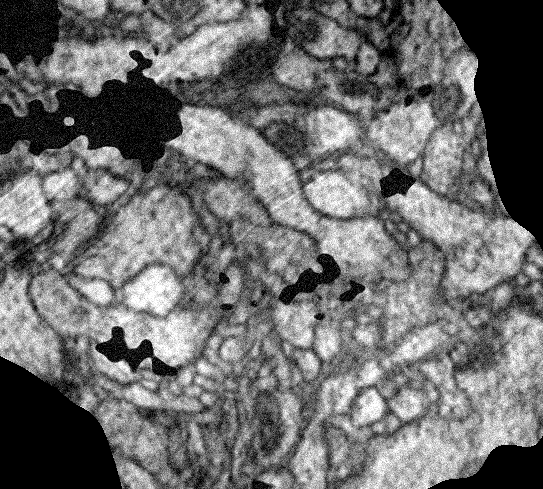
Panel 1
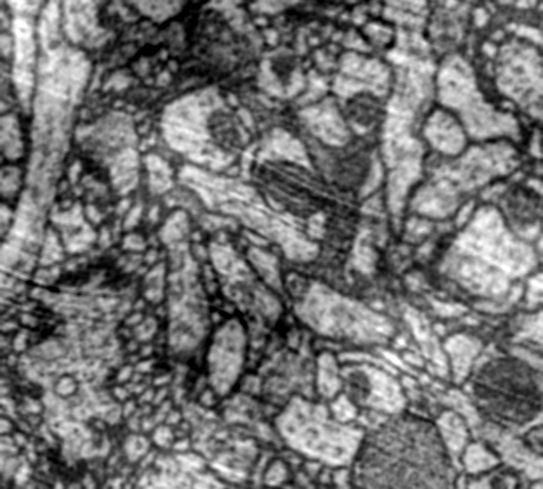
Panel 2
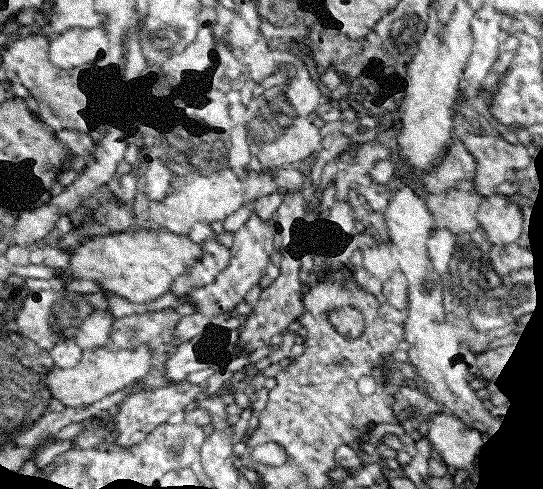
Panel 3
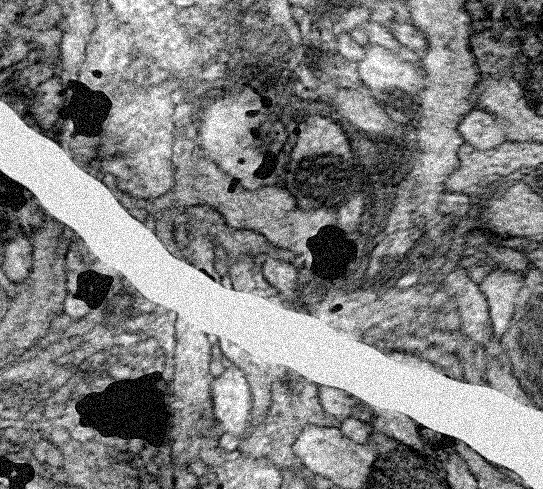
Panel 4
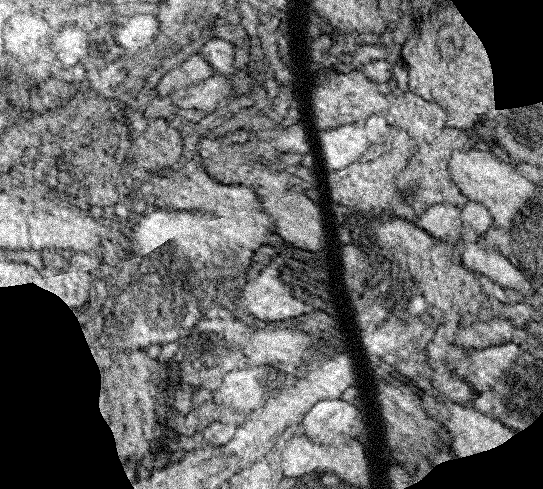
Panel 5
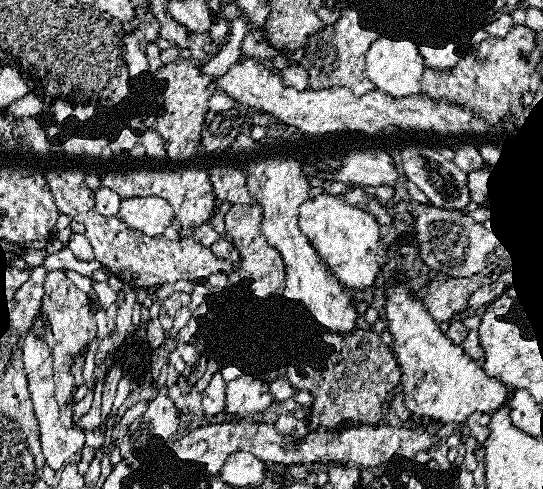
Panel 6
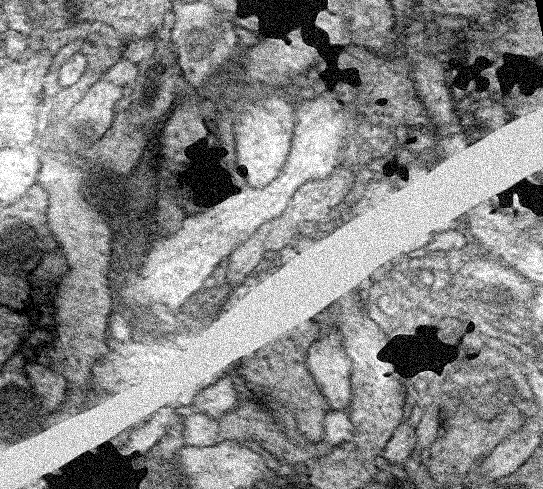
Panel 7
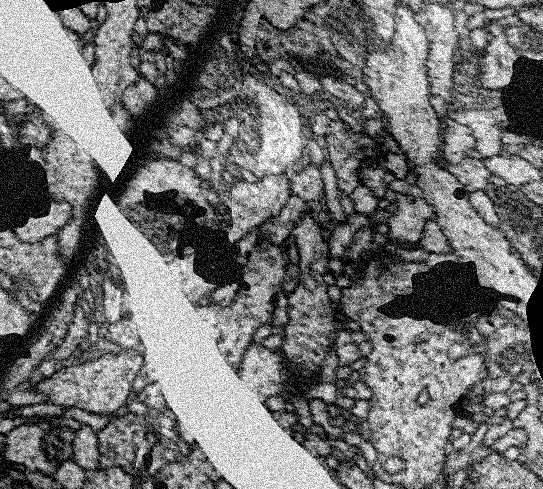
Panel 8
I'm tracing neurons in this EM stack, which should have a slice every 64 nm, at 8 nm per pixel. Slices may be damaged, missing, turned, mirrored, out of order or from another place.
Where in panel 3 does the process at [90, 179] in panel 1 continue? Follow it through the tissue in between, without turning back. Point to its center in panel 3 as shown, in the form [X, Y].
[92, 336]

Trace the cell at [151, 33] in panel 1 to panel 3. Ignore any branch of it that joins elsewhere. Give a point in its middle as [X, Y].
[80, 144]

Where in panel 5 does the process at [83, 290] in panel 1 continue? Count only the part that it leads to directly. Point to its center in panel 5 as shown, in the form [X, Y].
[378, 125]

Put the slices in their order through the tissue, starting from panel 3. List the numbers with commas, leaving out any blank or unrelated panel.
3, 8, 2, 4, 5, 6, 7, 1

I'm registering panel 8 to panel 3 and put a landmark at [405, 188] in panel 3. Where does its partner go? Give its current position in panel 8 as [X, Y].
[427, 171]

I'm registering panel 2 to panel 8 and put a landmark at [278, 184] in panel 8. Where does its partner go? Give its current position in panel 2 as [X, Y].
[198, 175]

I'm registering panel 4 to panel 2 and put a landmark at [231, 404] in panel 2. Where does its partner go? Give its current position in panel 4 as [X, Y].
[251, 441]

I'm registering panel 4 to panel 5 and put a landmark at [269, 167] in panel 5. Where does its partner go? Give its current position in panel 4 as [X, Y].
[220, 249]

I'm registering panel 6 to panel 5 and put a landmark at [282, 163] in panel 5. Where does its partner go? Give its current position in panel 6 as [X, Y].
[230, 246]

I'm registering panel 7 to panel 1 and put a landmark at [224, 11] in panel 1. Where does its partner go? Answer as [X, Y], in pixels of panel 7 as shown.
[37, 205]

